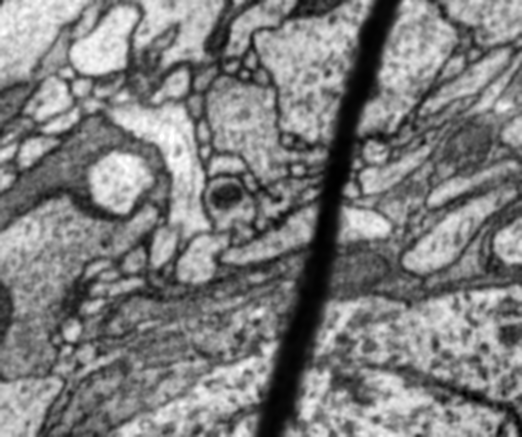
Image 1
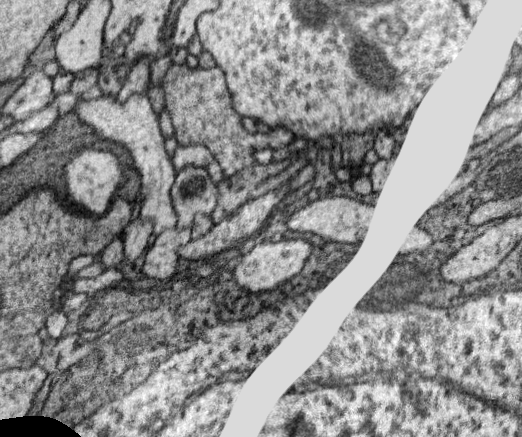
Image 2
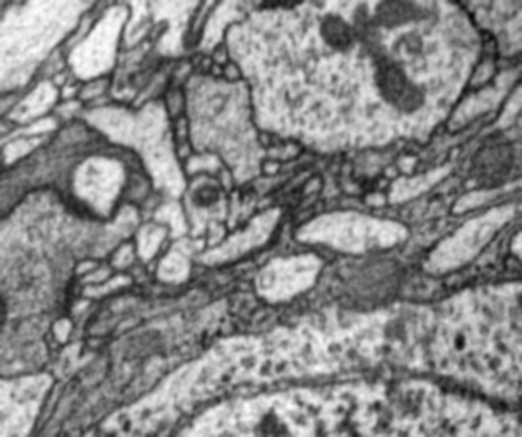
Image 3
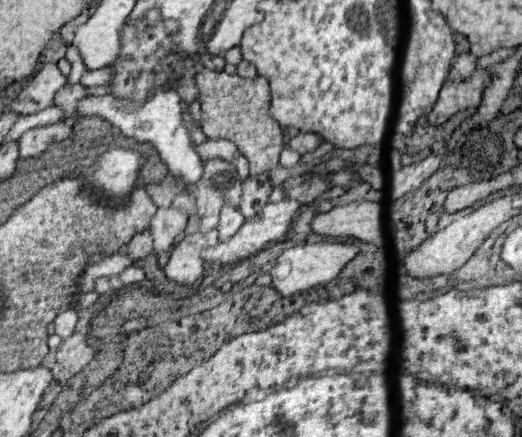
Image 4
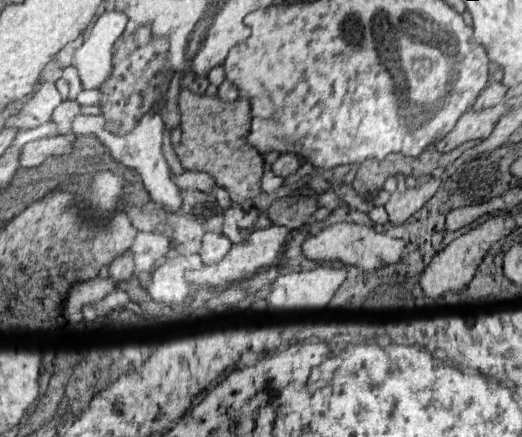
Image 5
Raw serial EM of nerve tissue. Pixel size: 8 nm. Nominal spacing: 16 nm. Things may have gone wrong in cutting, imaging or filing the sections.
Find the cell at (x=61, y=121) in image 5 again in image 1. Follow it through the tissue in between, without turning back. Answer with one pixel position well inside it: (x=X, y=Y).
(x=92, y=106)

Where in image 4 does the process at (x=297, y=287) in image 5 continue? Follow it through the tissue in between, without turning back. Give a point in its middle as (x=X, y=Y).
(x=301, y=268)

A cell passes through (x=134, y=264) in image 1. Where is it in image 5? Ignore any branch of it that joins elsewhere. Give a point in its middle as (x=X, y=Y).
(x=123, y=267)

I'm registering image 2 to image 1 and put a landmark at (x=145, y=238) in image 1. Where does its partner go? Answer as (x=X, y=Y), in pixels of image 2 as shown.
(x=120, y=234)

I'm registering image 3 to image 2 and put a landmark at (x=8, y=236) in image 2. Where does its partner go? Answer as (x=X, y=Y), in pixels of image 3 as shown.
(x=9, y=239)

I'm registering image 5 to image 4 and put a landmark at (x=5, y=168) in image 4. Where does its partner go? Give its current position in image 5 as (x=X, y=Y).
(x=2, y=179)

